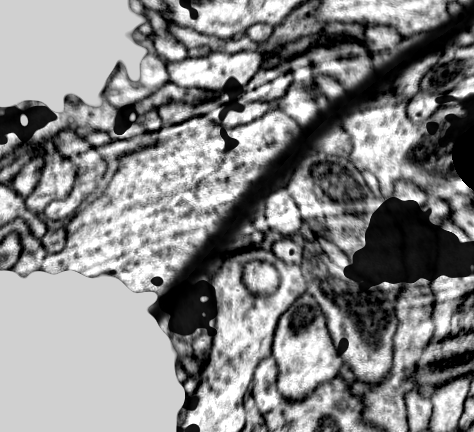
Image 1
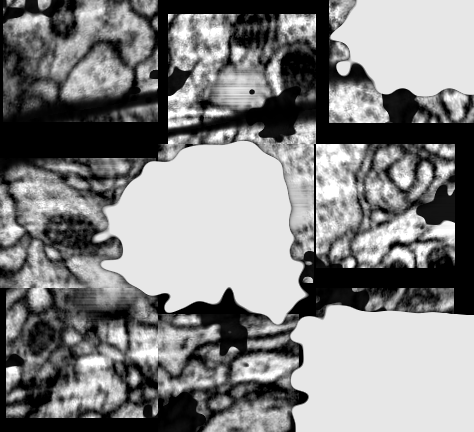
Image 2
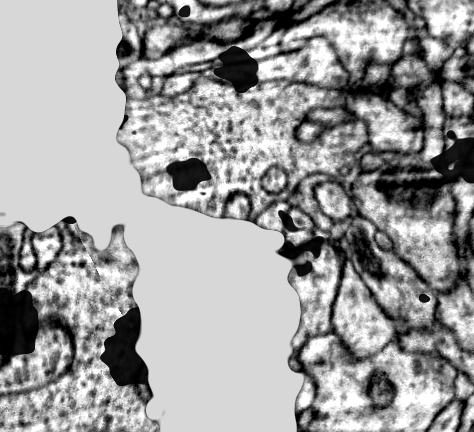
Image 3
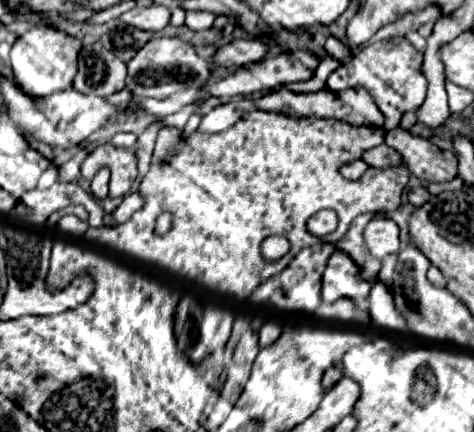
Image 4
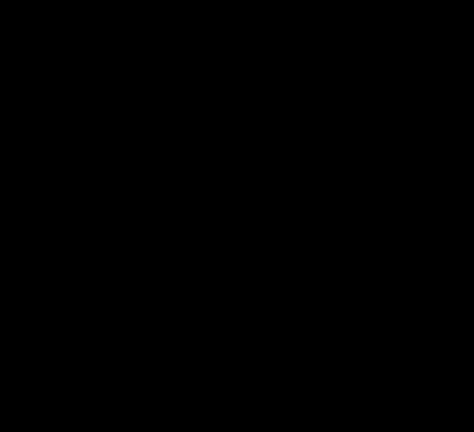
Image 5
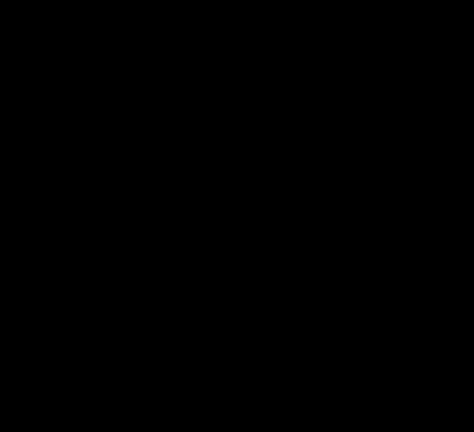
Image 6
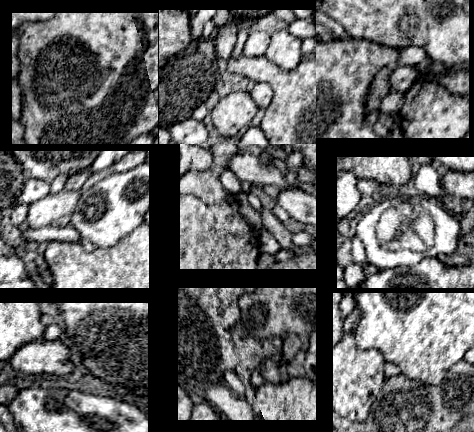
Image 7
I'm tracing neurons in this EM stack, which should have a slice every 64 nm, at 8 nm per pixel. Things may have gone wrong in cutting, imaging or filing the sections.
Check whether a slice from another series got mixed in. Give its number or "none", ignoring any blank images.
7

